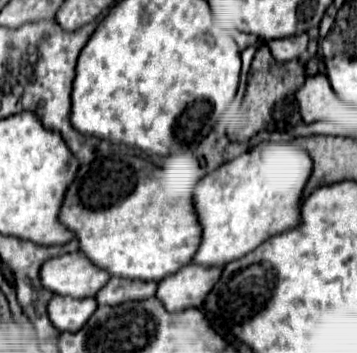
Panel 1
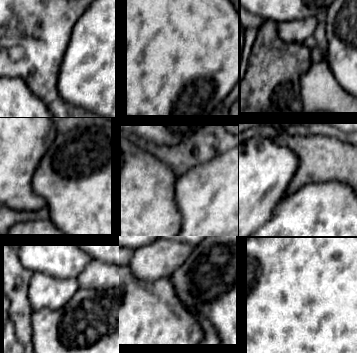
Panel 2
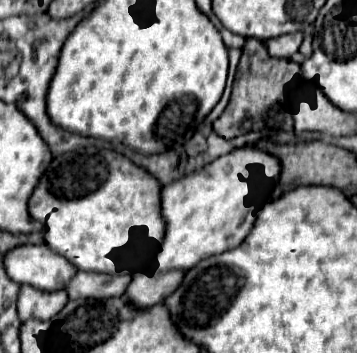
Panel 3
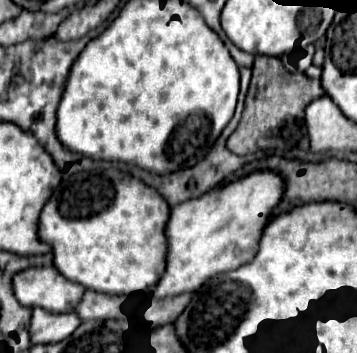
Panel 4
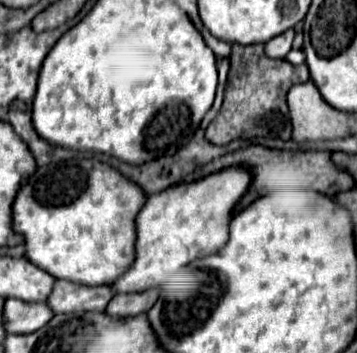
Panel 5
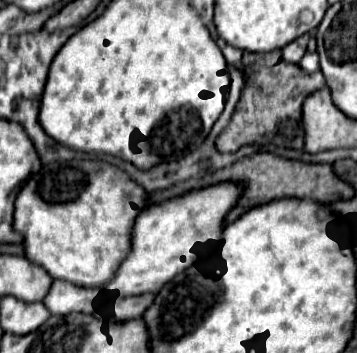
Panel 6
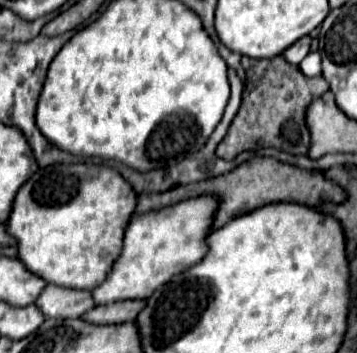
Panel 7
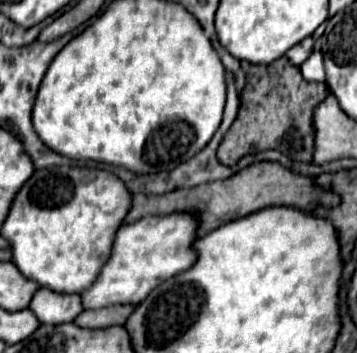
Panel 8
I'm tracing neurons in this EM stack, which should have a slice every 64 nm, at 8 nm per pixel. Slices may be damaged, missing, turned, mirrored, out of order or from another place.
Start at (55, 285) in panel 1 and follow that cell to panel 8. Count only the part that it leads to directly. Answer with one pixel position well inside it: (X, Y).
(0, 284)

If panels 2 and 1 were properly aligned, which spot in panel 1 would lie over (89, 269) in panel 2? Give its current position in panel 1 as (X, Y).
(105, 291)

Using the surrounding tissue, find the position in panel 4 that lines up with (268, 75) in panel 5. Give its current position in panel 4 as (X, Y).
(290, 91)

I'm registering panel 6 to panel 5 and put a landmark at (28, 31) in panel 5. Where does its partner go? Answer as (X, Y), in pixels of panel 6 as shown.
(41, 26)

